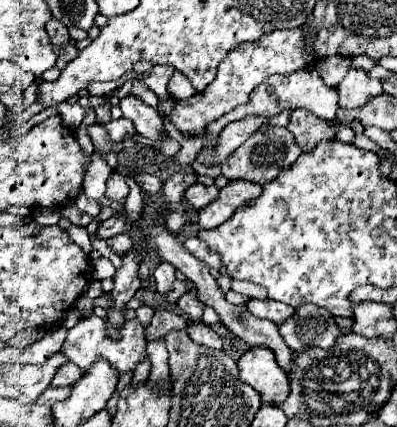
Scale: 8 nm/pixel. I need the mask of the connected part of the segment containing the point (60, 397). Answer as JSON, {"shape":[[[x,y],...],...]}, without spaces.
{"shape":[[[48,387],[48,389],[38,397],[38,403],[40,403],[40,405],[48,405],[48,407],[52,407],[54,403],[64,401],[64,399],[70,395],[70,389],[72,389],[72,387],[60,387],[60,389]]]}

